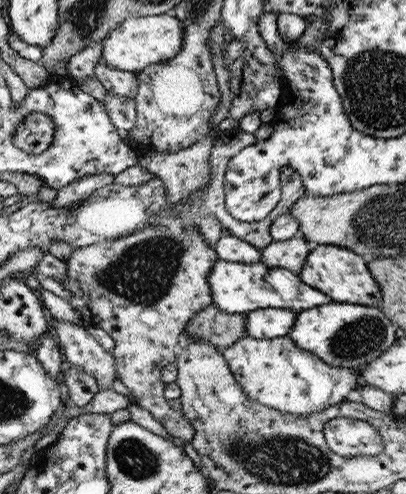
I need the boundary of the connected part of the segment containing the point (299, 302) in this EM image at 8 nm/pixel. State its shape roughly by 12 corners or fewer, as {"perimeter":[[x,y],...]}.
{"perimeter":[[219,259],[212,305],[298,312],[333,301],[293,272]]}

